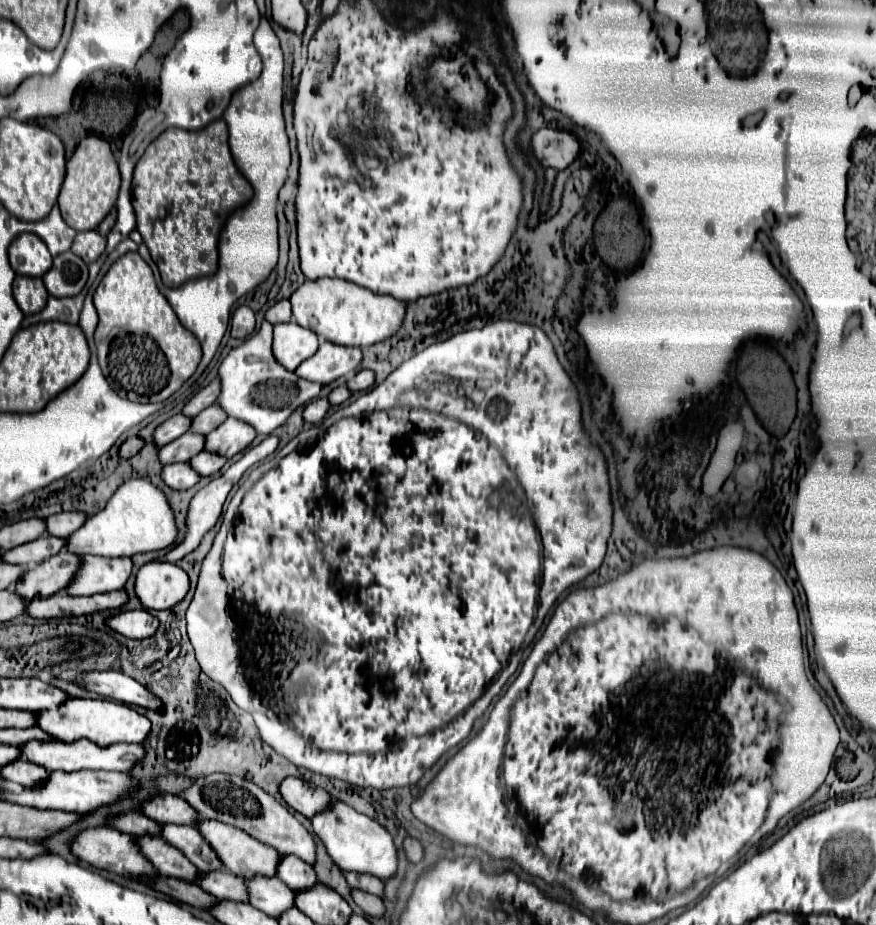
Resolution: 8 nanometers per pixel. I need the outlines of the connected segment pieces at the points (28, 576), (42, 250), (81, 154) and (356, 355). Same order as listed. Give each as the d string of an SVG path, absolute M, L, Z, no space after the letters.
M70 552L56 554L44 560L42 564L38 564L34 570L28 570L20 578L20 582L16 582L14 590L24 600L32 600L34 596L46 598L46 596L58 594L72 582L80 564L82 564L82 558L76 554L70 554Z
M20 234L8 248L10 266L16 274L42 278L52 266L52 256L46 244L36 234Z
M86 136L84 140L80 140L72 158L66 164L66 178L58 196L58 206L64 222L72 226L76 232L94 230L114 208L118 190L120 190L120 170L114 160L110 144L96 136Z
M322 342L318 352L296 368L296 374L310 382L330 384L342 376L352 374L360 366L360 362L362 362L360 348Z

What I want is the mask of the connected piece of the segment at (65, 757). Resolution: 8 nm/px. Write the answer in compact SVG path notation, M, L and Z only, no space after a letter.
M76 740L76 742L28 742L22 748L22 758L44 766L48 772L62 770L62 772L74 772L74 770L114 770L114 772L130 772L138 762L144 758L142 744L110 744L106 748L100 748L98 744L90 740Z

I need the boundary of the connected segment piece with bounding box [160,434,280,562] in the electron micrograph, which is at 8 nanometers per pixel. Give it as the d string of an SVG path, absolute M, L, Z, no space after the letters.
M276 434L266 436L260 444L256 444L256 446L254 446L254 448L250 448L250 450L246 450L246 452L244 452L244 456L242 456L238 462L234 462L234 464L232 464L224 474L220 474L218 478L214 478L212 482L208 482L204 488L200 488L200 490L198 490L198 492L196 492L196 496L194 496L194 498L192 498L192 502L190 502L188 520L186 520L186 526L188 526L186 538L184 538L178 546L174 546L174 548L172 548L164 558L160 558L160 560L166 560L166 562L178 562L178 560L182 560L186 554L190 554L192 550L196 550L196 548L198 548L198 544L202 542L204 534L206 534L208 530L212 530L212 528L214 528L214 524L218 522L218 518L220 518L220 514L222 514L222 506L224 506L224 502L226 502L226 498L228 498L228 494L230 494L232 486L242 478L242 474L244 474L250 466L254 466L254 464L262 462L266 456L270 456L270 454L276 450L278 442L280 442L280 438L278 438Z

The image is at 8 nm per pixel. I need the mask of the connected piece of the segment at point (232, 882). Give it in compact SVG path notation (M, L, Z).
M224 868L216 870L216 872L210 872L210 874L204 874L204 878L200 880L200 888L214 894L220 900L248 904L246 880L238 878L236 874L230 874Z

